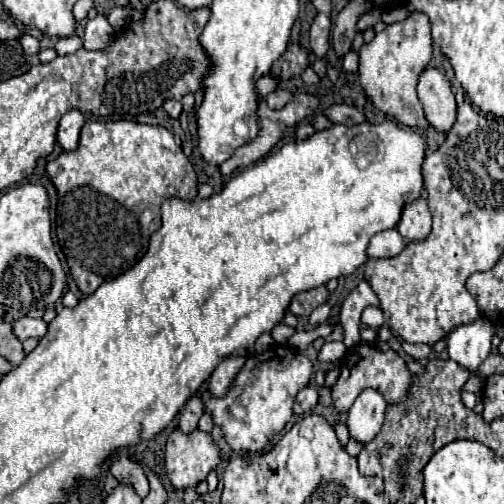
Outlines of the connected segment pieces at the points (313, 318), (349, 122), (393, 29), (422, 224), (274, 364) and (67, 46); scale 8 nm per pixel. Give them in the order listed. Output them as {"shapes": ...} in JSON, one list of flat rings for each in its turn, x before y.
{"shapes":[[[322,304,322,306,318,306,312,314,310,314,310,324,312,326,316,326,316,324,320,324,320,322,324,322,324,320,328,320,328,316,330,316,330,306,328,304]],[[346,104,332,106,330,110,326,110,326,116,334,124,346,124,346,126,354,126,354,124,360,124,360,122,368,122,366,116,356,106,346,106]],[[422,12,412,14,410,18,386,26,378,32,368,44,360,48,360,84,364,88,364,96,372,100,372,104,388,114,402,126,428,130,428,120,424,118,422,104,416,96,416,84,426,64,432,58,432,36,428,16]],[[424,194,420,198,416,198,416,202,410,202,408,206,404,206,396,228,406,238,406,242,424,240,430,234,432,218,430,218]],[[274,346,274,352,268,350,250,356,222,398,204,390,204,412,208,412,214,424,222,428,222,436,234,452,260,452,290,422,294,398,310,382,310,376,312,362,302,352,288,346]],[[70,36,70,38,62,38,60,42,56,42,56,52,58,52,60,56,72,54,72,52,76,52,80,46,82,46,82,40,80,40,78,36]]]}

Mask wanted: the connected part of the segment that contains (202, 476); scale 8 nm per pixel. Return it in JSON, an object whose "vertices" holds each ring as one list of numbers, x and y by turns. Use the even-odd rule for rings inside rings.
{"vertices":[[178,428,168,436,164,468,166,476,176,490,186,490,206,480,208,472,214,470,220,462,218,446,212,442,212,436,194,430,192,434,182,434]]}

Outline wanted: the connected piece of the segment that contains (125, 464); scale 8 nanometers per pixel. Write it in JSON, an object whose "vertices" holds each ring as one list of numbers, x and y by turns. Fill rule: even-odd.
{"vertices":[[124,454,116,456,114,462,112,462,110,472,120,482,132,486,140,498,144,498,148,494,148,478,144,474,144,468,138,462,130,460,128,456,124,456]]}

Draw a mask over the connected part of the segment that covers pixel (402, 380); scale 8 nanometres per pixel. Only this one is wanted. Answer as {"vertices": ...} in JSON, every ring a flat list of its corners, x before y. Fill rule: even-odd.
{"vertices":[[360,342,358,346,354,346,352,350,346,350,342,362,340,362,340,376,338,376,338,382,332,386,332,402,334,402,334,410,338,414,342,412,348,412,350,406,354,404,354,400,358,398,358,394,366,388,374,388,378,390,386,404,396,404,396,402,402,402,404,398,408,398,408,392,412,388,412,382,414,382,414,376,412,372,408,370,404,358,400,358,394,350,378,350,376,346,372,344,366,344,366,342]]}

